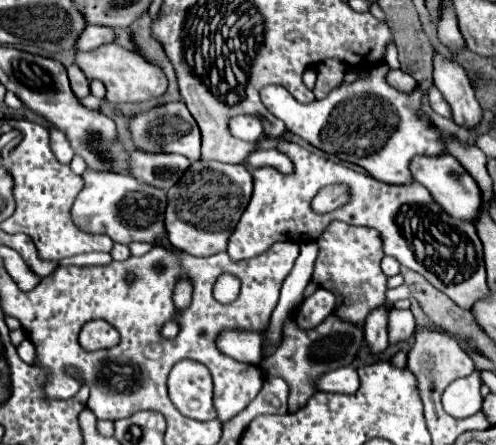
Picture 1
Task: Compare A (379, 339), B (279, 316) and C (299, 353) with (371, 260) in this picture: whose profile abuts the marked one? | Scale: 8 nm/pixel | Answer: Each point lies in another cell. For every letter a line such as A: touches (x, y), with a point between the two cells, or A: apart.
A: touches (373, 311)
B: touches (315, 260)
C: touches (347, 321)

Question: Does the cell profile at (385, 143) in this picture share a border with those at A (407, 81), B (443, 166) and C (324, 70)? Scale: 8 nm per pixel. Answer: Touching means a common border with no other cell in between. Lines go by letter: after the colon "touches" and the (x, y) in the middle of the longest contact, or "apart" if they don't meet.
A: touches (393, 87)
B: touches (421, 155)
C: touches (330, 92)

